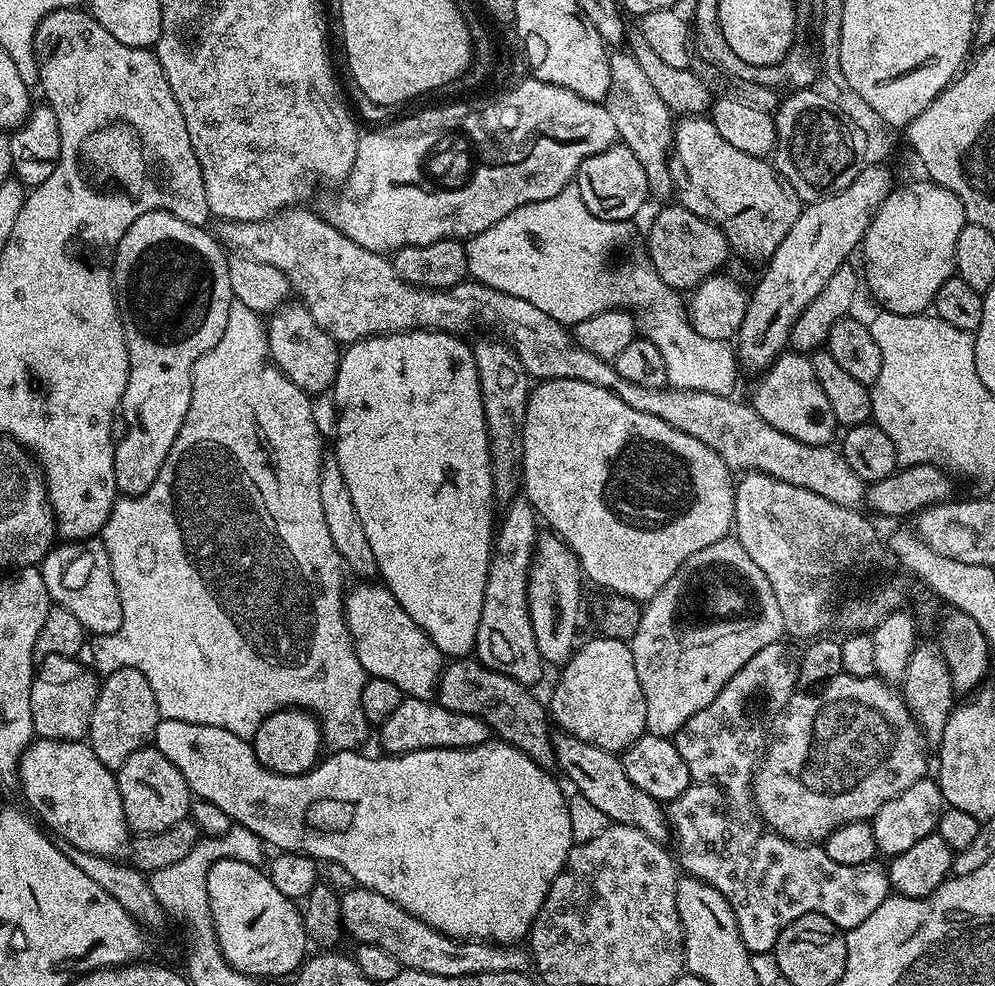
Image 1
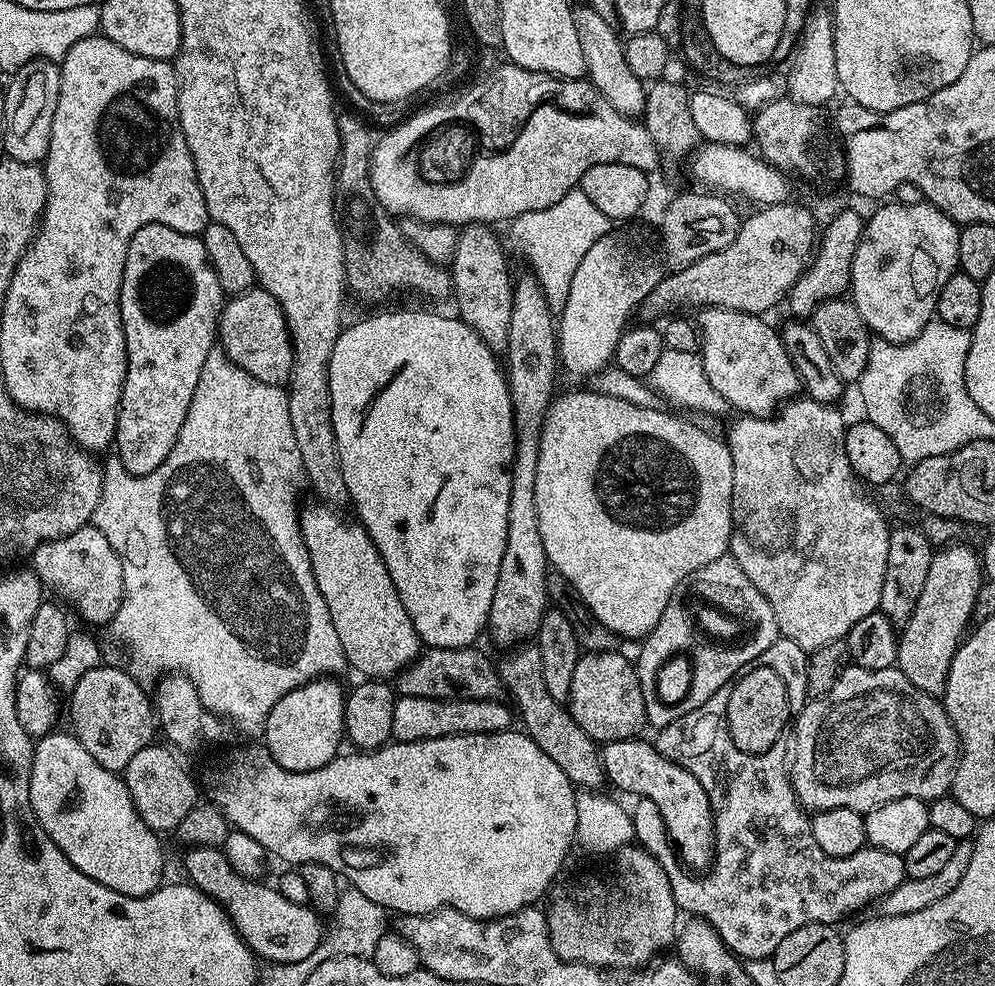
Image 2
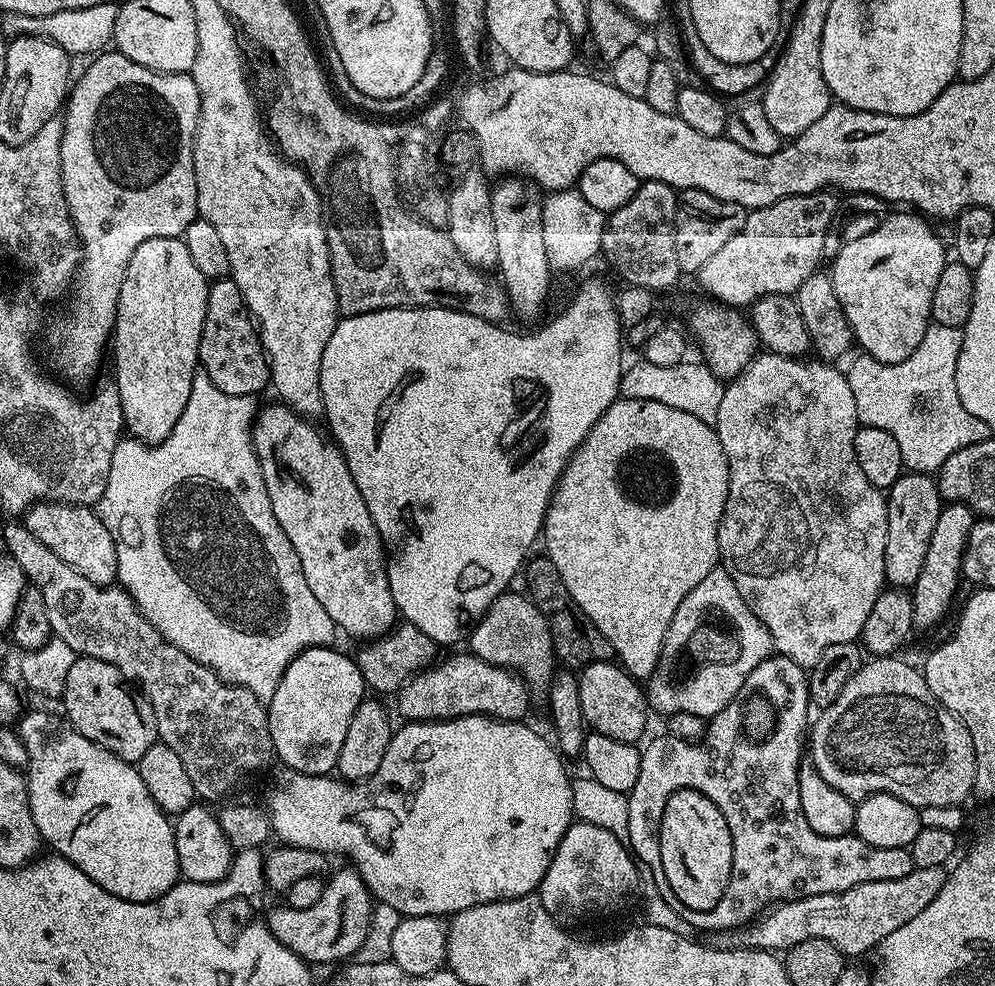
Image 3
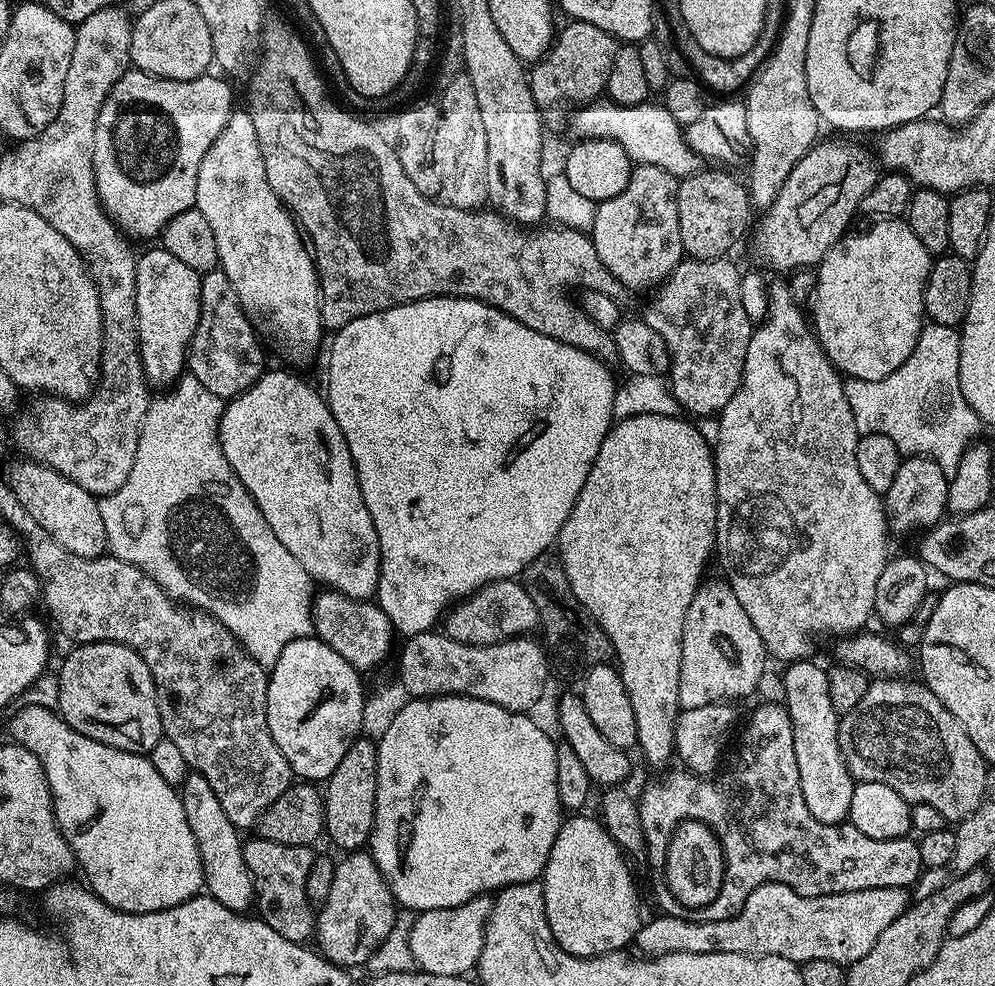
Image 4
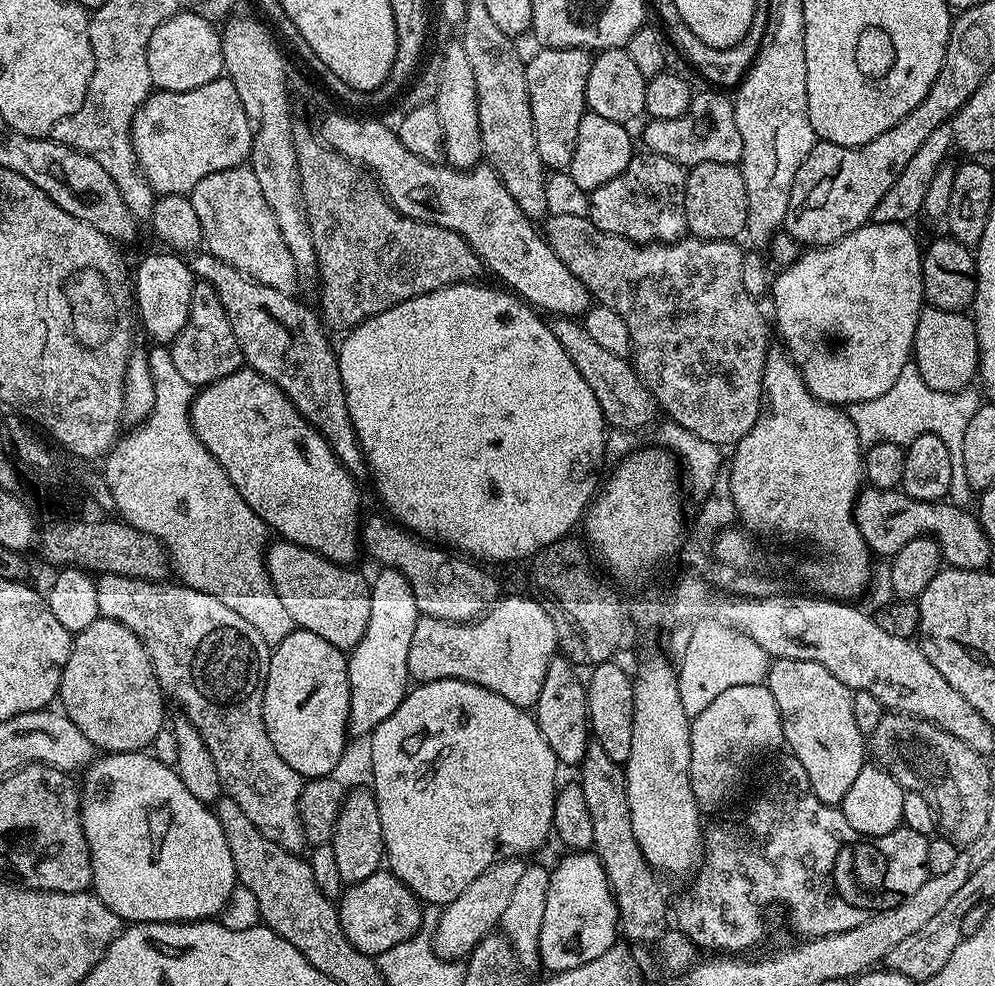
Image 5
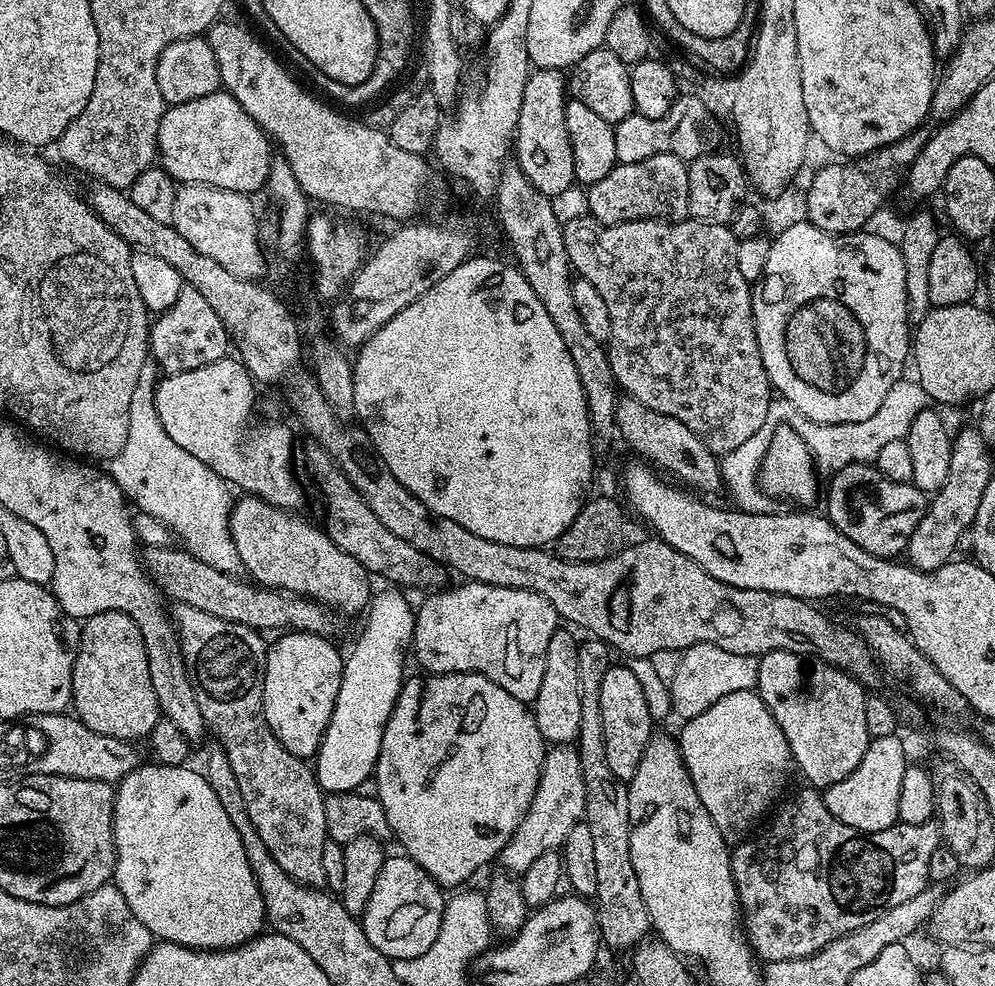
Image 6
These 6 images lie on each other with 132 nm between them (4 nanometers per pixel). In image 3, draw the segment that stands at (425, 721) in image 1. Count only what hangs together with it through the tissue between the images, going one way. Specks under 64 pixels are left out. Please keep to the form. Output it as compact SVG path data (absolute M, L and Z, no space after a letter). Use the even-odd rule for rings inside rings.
M471 654L443 660L417 672L395 693L396 708L405 716L405 721L453 720L463 716L491 716L494 720L505 722L525 719L530 693L515 671L499 668L497 664Z

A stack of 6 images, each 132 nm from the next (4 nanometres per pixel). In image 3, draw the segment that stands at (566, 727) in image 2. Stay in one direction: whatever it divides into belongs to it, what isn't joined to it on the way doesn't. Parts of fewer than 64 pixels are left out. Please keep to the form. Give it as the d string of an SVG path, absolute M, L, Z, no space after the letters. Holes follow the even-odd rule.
M503 592L488 607L483 618L473 626L466 644L472 647L469 648L471 655L497 664L499 668L515 670L533 697L544 698L548 695L548 687L552 685L553 675L558 668L550 626L546 626L542 610L538 610L538 606L534 606L527 595L517 592Z

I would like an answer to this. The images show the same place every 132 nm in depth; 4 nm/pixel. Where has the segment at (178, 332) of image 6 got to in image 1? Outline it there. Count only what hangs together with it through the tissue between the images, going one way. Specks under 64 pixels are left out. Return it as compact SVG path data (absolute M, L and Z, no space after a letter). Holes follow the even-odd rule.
M285 302L267 317L268 355L280 367L282 374L294 386L309 394L324 392L333 387L342 355L341 345L314 318L303 303Z

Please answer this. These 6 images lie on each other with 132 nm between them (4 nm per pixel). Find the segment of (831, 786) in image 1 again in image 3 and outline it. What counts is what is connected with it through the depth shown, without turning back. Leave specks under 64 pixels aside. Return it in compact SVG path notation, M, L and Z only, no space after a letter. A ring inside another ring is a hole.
M881 656L869 659L842 686L842 694L834 698L829 708L815 717L810 728L810 762L838 790L854 802L865 800L879 792L894 794L902 802L910 802L917 810L926 806L963 805L967 796L973 795L976 755L970 730L950 710L946 710L930 694L923 671L911 668L906 661L896 656Z

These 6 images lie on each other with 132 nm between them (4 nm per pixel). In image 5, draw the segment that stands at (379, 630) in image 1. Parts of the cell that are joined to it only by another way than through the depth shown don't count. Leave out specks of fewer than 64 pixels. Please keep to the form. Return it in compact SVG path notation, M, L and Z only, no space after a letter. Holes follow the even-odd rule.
M241 366L234 374L201 387L192 397L190 415L196 437L214 454L238 494L246 498L277 537L300 544L335 564L351 565L352 559L361 555L362 515L357 477L344 469L326 438L306 422L278 385L252 368Z

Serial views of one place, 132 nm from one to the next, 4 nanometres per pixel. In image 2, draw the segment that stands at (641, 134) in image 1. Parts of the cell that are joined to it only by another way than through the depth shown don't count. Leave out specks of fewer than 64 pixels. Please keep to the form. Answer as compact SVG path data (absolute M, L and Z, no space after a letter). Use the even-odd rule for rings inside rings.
M573 7L572 13L574 14L574 30L578 30L578 42L582 45L582 58L584 59L584 70L587 79L602 94L602 98L606 98L606 102L610 102L610 106L614 106L614 110L618 110L623 116L639 117L644 111L646 84L645 81L639 80L634 74L634 70L630 70L630 66L626 62L626 54L624 53L624 45L621 37L616 37L616 34L618 34L617 29L607 24L607 22L590 7Z

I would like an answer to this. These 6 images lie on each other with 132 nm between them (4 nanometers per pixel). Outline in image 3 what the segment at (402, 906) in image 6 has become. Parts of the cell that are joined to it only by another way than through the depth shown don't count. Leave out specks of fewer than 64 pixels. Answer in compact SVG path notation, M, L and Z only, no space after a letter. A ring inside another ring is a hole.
M352 866L334 872L331 873L332 881L329 879L324 885L321 900L310 906L310 910L281 906L266 916L268 929L274 938L312 966L332 964L335 960L351 961L359 953L362 942L366 942L366 934L372 928L374 897L364 879Z

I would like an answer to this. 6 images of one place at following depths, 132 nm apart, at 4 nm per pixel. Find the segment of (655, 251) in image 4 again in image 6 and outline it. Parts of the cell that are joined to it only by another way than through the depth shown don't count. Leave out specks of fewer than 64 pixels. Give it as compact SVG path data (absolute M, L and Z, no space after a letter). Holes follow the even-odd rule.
M659 152L654 158L642 158L642 162L617 164L602 178L602 182L594 182L587 189L588 210L594 220L601 224L621 224L627 220L651 220L653 218L667 218L669 221L683 220L689 215L690 178L688 177L688 164L674 154Z

